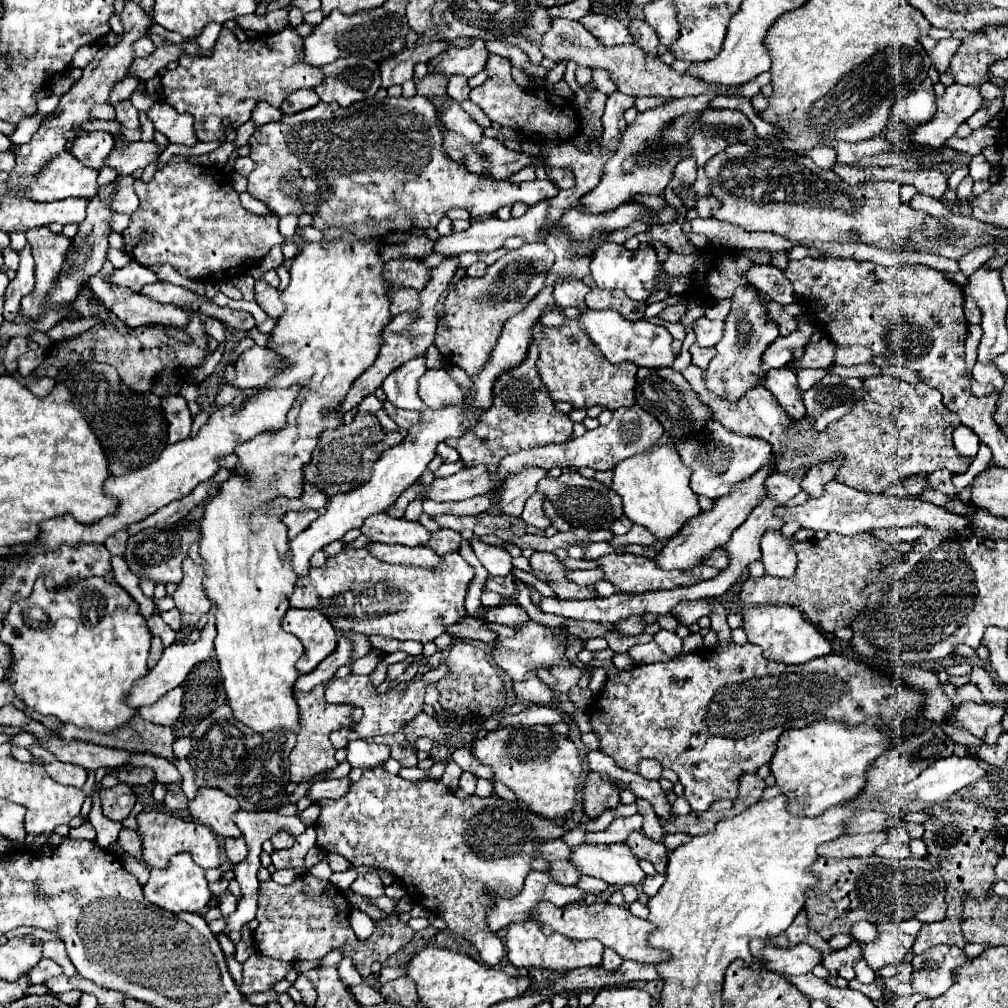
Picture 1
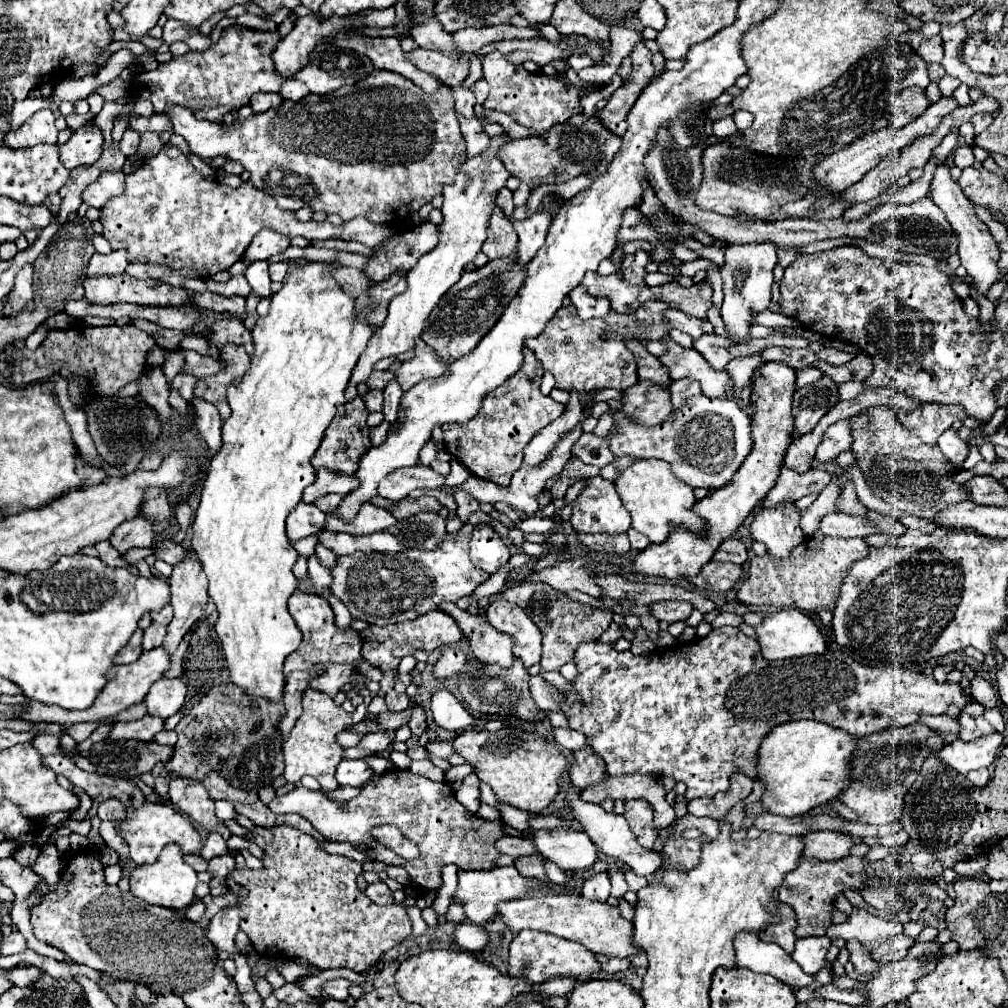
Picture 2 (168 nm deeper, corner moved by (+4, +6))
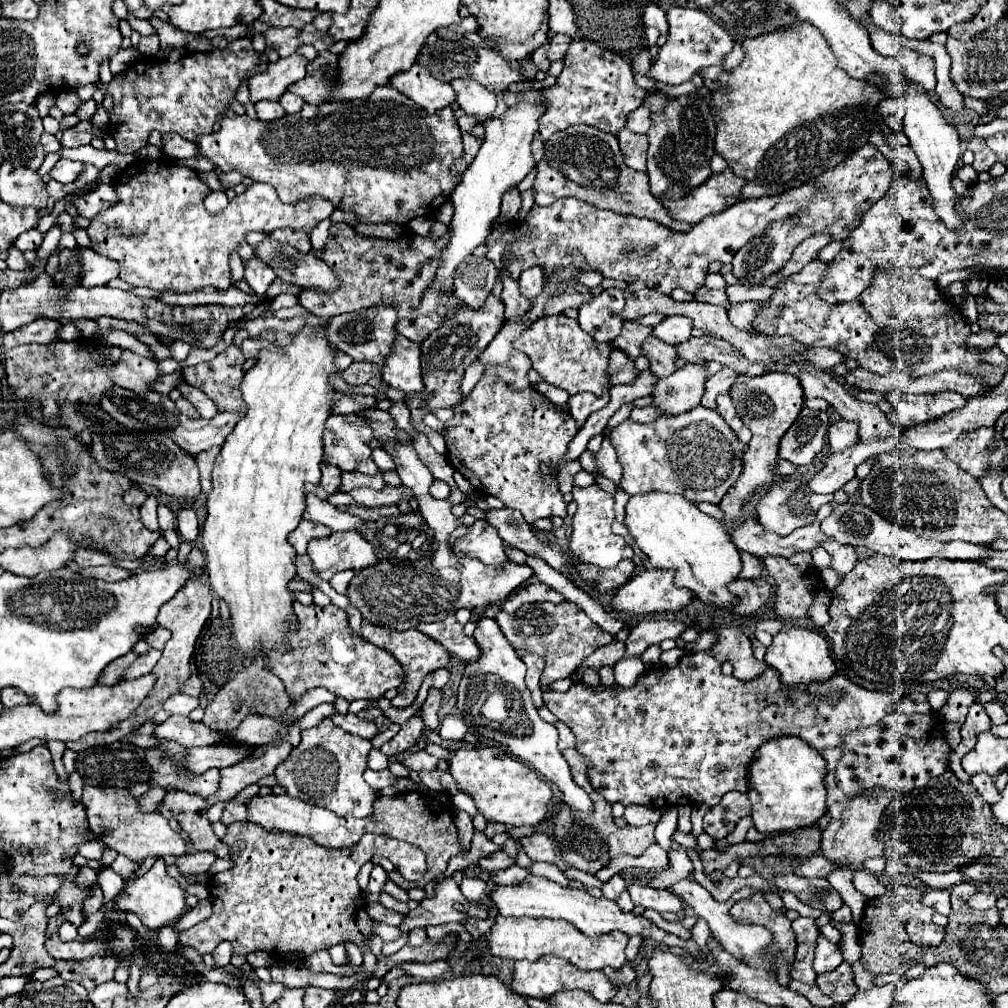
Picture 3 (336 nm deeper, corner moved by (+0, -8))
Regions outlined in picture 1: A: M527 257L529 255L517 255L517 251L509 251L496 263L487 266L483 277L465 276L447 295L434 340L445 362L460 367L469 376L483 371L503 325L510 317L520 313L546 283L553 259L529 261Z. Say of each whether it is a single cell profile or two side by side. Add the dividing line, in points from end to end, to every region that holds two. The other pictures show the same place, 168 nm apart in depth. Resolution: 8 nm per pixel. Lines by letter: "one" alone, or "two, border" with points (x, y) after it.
A: one

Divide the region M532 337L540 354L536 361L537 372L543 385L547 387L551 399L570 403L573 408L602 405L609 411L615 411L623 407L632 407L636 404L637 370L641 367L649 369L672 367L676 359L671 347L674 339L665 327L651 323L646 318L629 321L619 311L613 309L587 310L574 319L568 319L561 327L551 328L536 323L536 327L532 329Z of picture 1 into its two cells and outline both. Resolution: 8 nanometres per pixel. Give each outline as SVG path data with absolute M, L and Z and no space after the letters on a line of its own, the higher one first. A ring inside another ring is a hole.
M587 310L578 316L580 327L591 336L592 343L600 351L604 358L610 363L632 362L635 366L644 368L672 367L676 354L671 347L674 340L671 333L662 327L651 323L646 318L639 321L629 321L619 311L609 310Z
M578 317L568 319L564 326L555 328L536 323L532 337L540 354L536 361L537 372L552 400L570 403L573 408L602 405L609 411L636 404L636 375L640 367L632 362L608 362L592 343L591 336L580 327Z

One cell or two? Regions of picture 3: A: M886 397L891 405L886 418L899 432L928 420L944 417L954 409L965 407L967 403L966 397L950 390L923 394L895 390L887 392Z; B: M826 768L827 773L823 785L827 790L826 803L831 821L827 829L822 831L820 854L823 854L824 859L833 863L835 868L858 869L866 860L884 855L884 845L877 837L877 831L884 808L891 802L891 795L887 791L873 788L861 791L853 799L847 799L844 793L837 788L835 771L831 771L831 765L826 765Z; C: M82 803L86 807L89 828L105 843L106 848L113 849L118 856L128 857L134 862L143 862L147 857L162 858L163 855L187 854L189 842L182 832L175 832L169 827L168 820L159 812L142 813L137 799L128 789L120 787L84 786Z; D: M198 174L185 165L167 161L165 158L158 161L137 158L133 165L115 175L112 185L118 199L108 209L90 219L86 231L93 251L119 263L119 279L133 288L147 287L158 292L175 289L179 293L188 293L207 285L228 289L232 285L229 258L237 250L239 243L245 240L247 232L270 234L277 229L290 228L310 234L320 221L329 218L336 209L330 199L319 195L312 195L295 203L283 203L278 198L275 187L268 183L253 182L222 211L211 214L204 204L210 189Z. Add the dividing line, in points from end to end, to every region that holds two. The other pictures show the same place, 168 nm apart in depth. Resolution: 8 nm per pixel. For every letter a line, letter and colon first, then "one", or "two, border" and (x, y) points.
A: one
B: one
C: one
D: one

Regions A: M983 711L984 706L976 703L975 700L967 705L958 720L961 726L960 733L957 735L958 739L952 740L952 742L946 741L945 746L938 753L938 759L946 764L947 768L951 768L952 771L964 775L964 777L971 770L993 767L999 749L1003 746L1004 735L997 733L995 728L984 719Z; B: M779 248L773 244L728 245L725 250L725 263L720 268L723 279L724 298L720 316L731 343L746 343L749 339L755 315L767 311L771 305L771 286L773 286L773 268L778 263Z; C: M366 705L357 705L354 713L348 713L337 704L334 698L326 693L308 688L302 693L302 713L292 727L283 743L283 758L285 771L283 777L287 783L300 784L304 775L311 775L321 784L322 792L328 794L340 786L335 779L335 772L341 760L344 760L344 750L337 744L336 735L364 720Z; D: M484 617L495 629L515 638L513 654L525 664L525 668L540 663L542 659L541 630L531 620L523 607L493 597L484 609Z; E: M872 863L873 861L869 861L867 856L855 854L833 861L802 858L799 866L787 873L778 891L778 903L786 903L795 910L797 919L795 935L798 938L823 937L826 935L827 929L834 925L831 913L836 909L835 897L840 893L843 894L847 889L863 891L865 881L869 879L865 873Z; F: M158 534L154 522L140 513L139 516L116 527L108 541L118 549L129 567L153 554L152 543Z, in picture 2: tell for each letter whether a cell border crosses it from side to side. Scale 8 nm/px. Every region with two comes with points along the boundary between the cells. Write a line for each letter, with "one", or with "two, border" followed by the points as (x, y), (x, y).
A: two, border (995, 732), (969, 741), (958, 738)
B: one
C: one
D: one
E: one
F: two, border (151, 546), (133, 546), (122, 554)

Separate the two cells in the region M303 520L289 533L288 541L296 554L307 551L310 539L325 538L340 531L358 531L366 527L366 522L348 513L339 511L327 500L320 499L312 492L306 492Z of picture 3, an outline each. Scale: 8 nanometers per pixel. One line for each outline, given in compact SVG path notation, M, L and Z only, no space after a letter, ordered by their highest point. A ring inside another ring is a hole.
M306 492L305 512L303 520L312 521L326 526L330 531L337 533L340 531L358 531L366 527L366 522L348 513L348 511L339 511L327 500L320 499L312 492Z
M302 520L294 531L289 533L288 541L294 547L296 554L303 555L307 551L310 539L325 538L331 534L332 531L326 526Z

